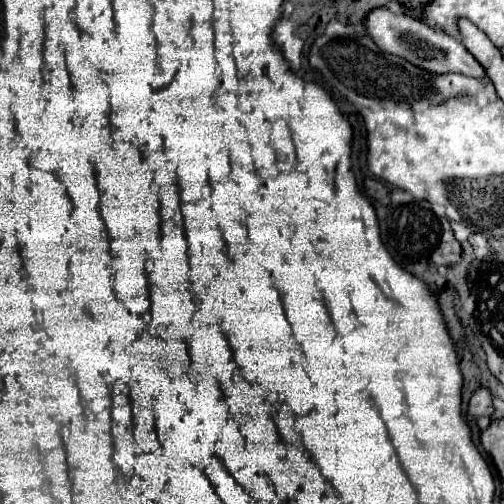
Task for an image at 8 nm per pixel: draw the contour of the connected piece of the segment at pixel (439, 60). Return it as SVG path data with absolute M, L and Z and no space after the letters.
M389 7L375 9L365 19L367 35L387 53L395 53L409 63L427 69L431 73L463 73L469 77L483 77L485 71L479 65L479 61L467 51L467 47L453 35L447 35L445 31L435 31L427 23L419 21L417 17L395 13Z

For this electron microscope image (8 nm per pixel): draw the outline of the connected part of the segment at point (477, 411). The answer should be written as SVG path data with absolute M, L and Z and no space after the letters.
M481 387L473 393L471 401L469 401L469 415L473 417L481 417L481 415L491 415L493 407L491 407L491 391Z

